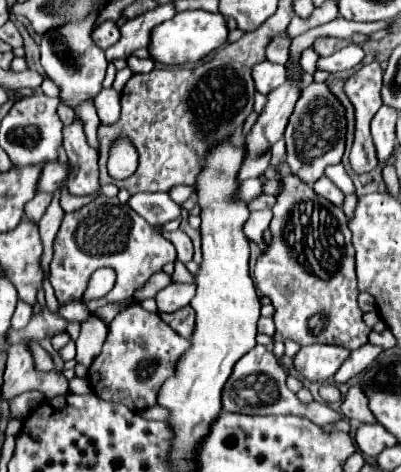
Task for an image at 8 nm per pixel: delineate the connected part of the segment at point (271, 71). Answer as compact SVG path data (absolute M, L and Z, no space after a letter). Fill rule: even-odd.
M264 60L252 68L252 78L254 78L256 90L266 96L268 92L272 92L274 88L278 88L284 82L286 74L284 74L284 68L280 64Z

